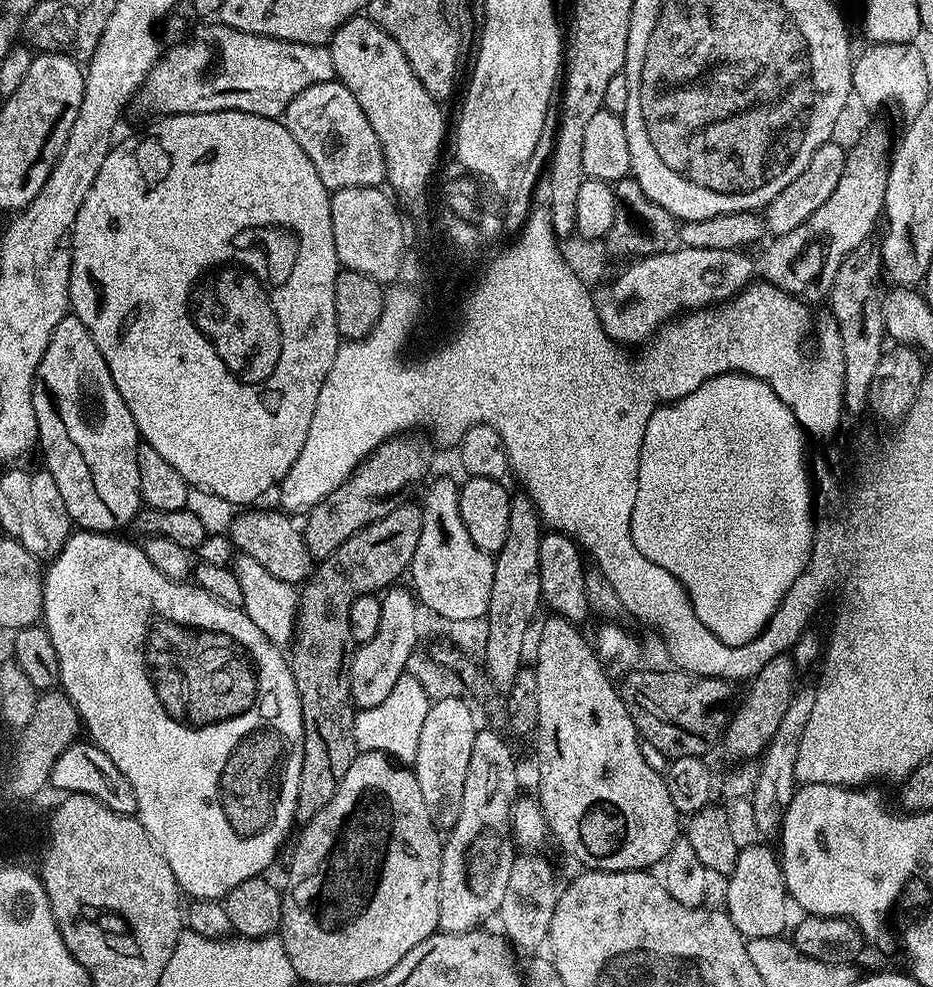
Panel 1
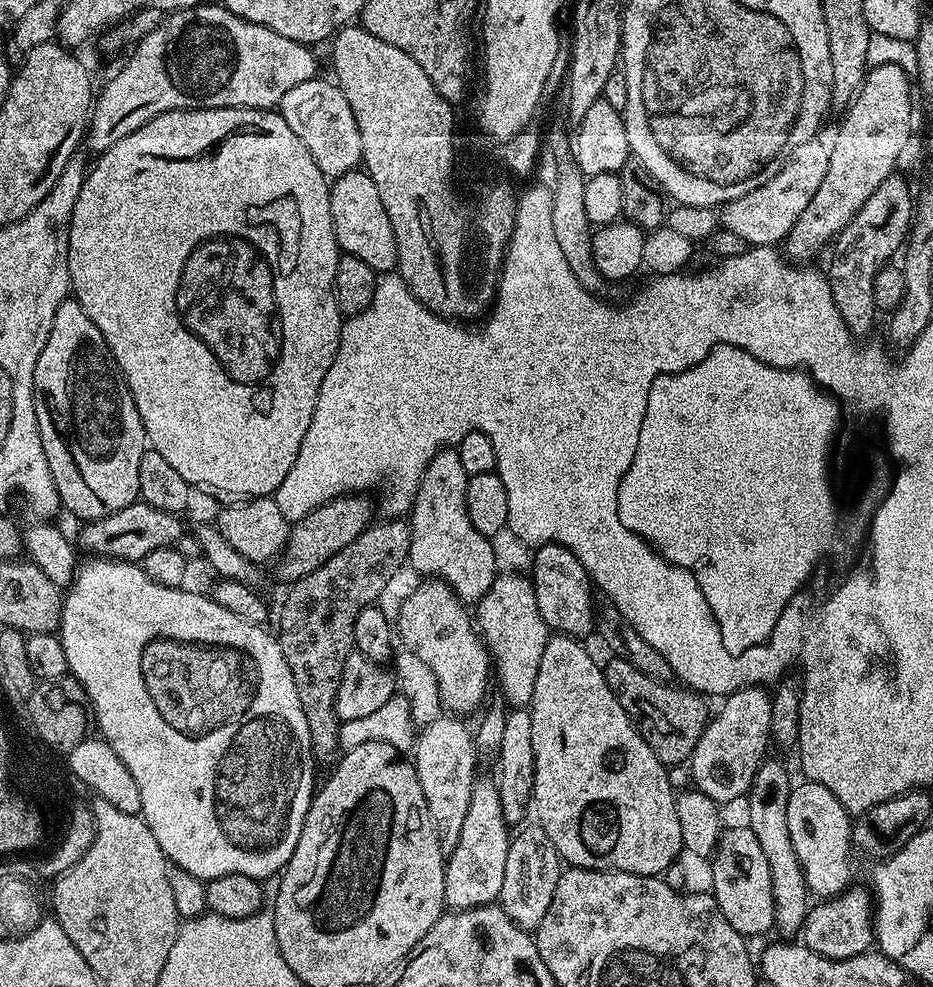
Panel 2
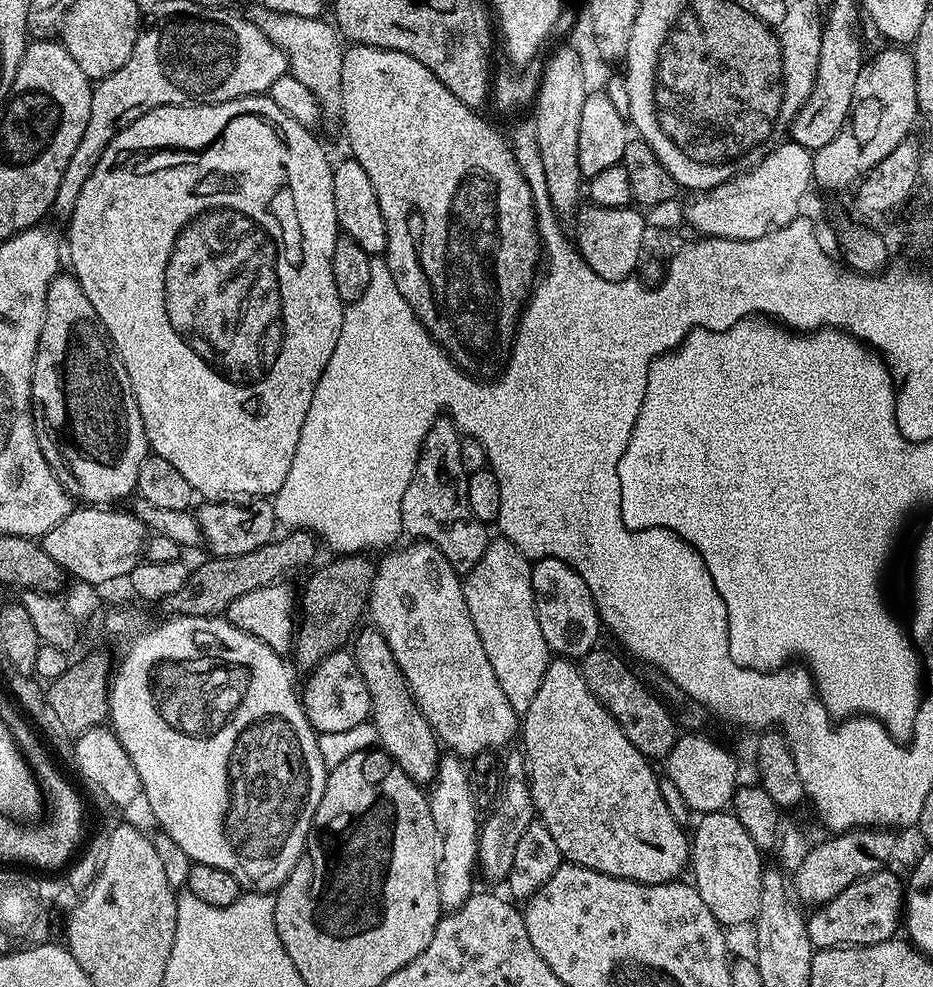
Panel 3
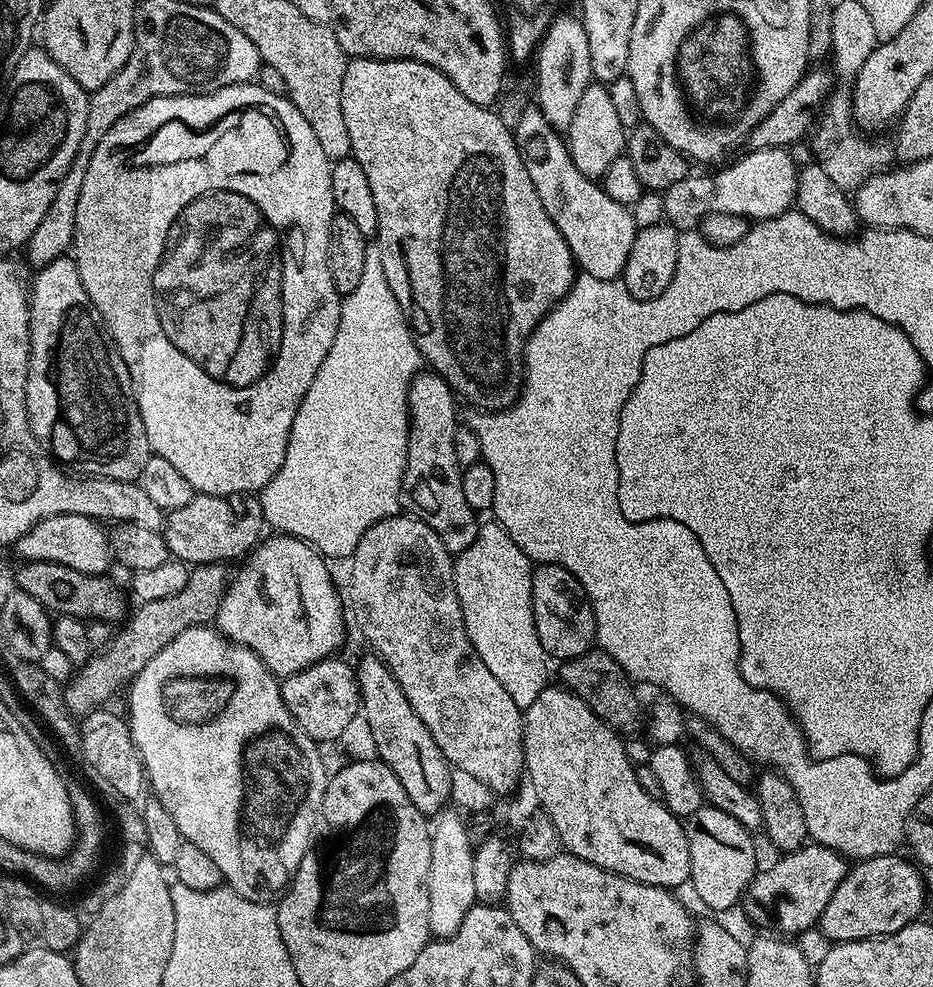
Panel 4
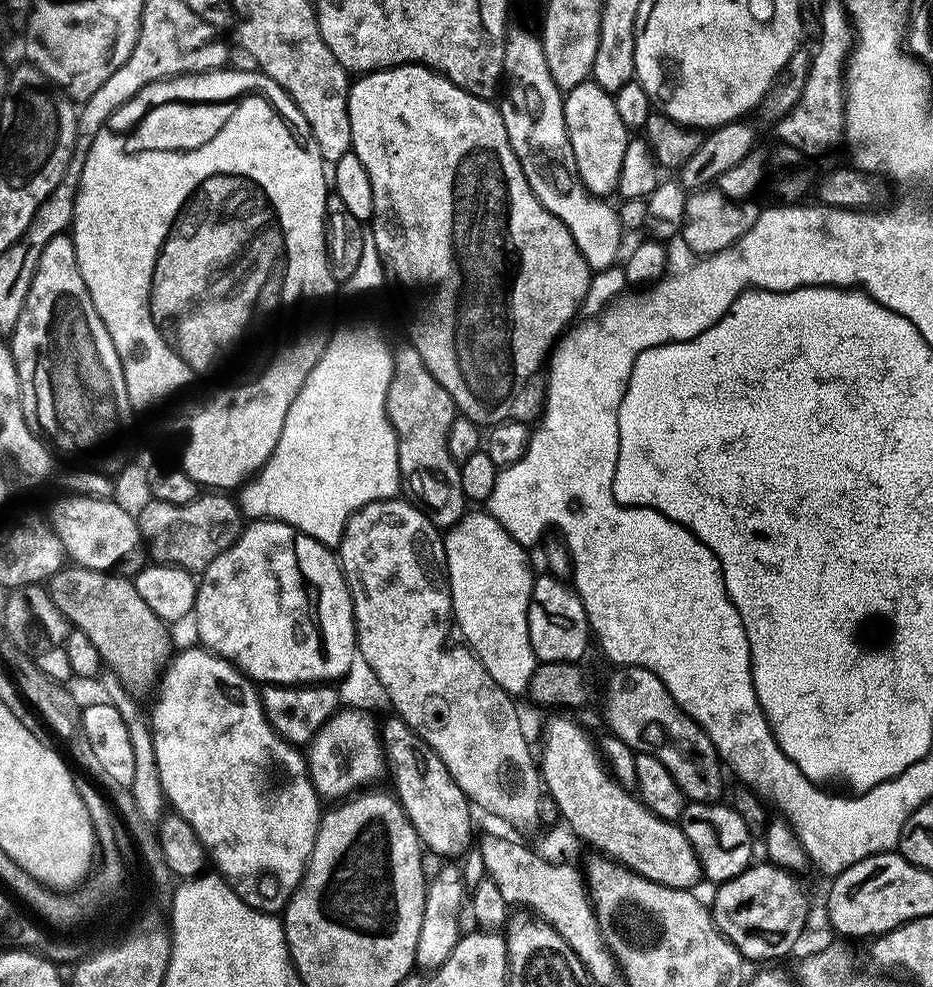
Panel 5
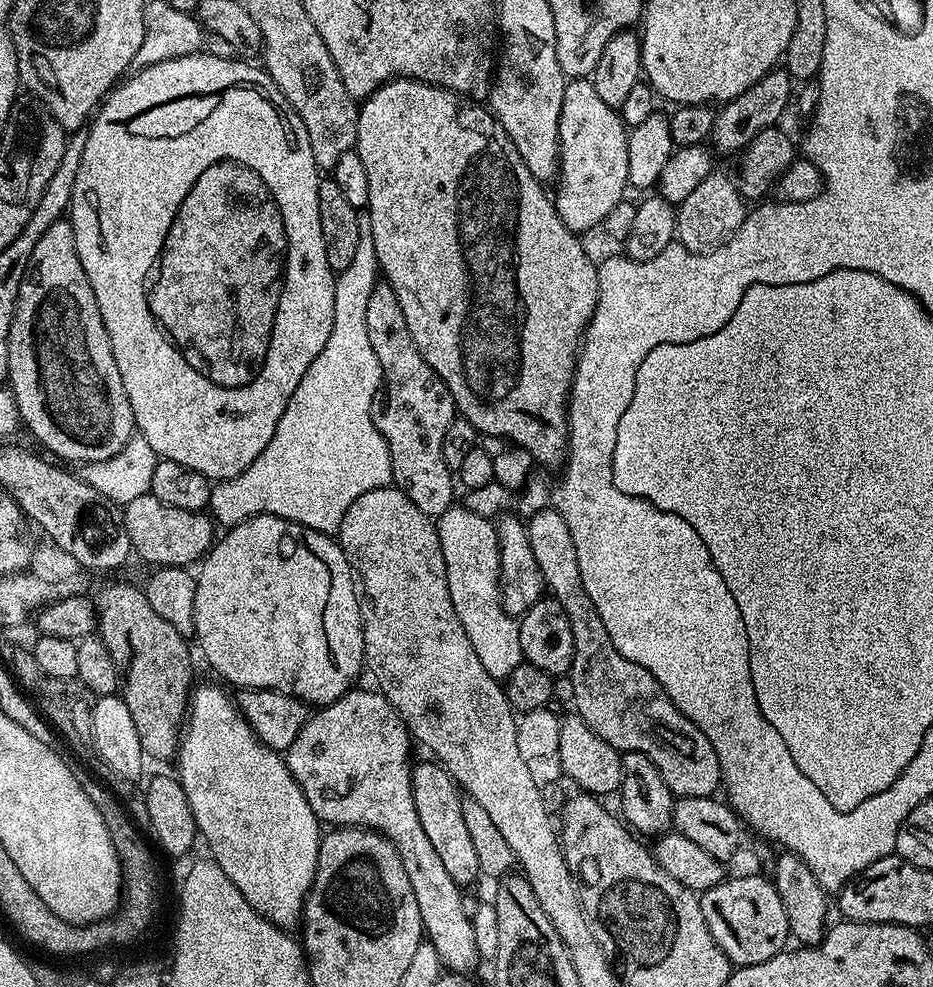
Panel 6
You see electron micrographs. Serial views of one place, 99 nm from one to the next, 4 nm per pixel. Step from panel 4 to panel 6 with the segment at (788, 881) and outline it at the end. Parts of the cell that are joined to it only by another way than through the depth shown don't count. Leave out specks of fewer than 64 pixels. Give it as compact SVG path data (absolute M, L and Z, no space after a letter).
M755 875L725 878L718 886L699 893L702 918L714 942L718 942L722 954L736 966L766 962L766 958L785 951L784 943L790 940L786 910L782 898L778 898L776 885L767 875Z

